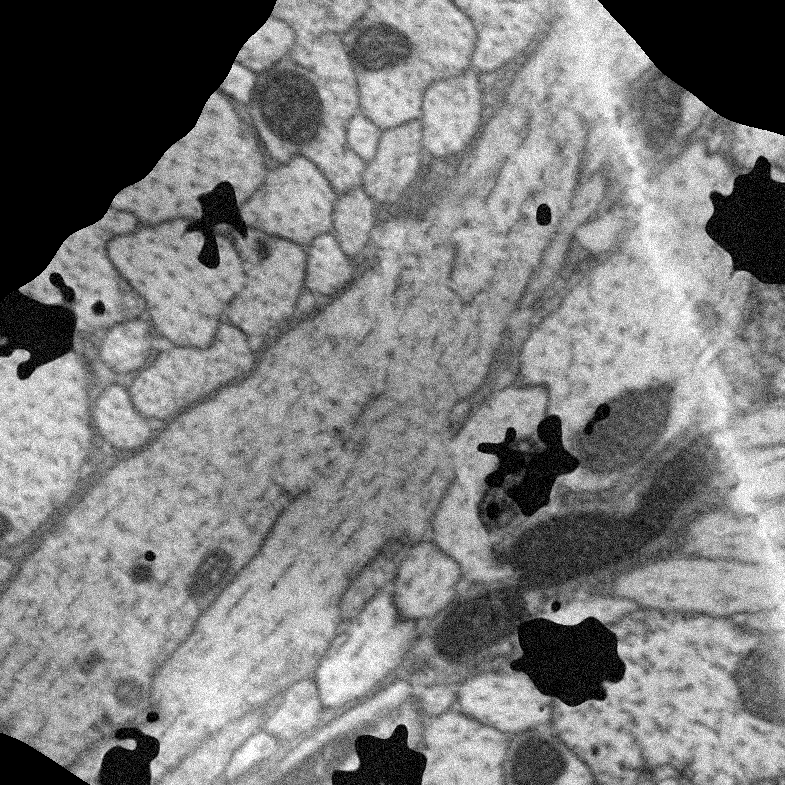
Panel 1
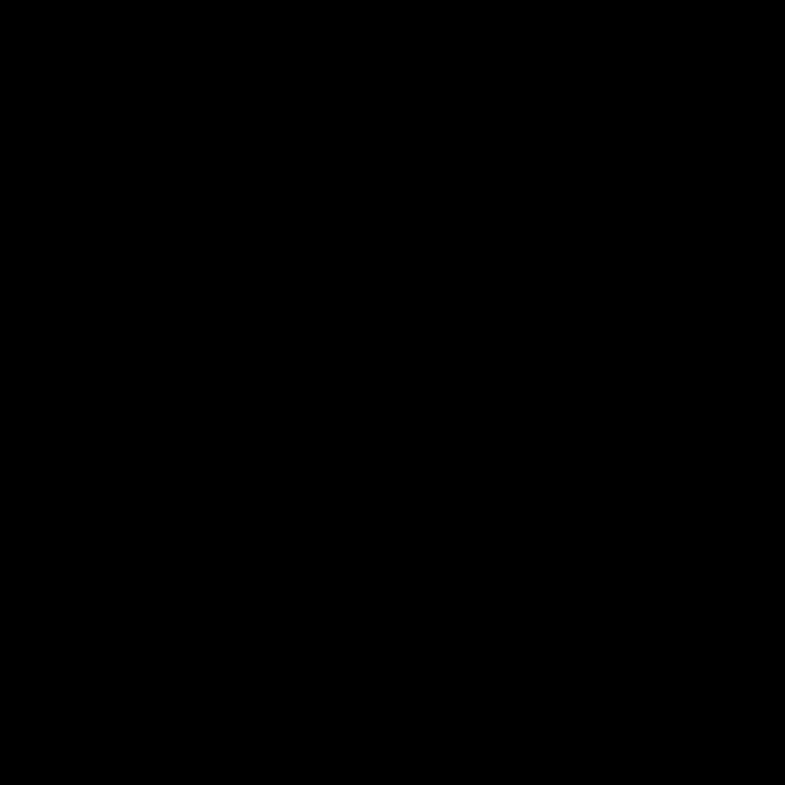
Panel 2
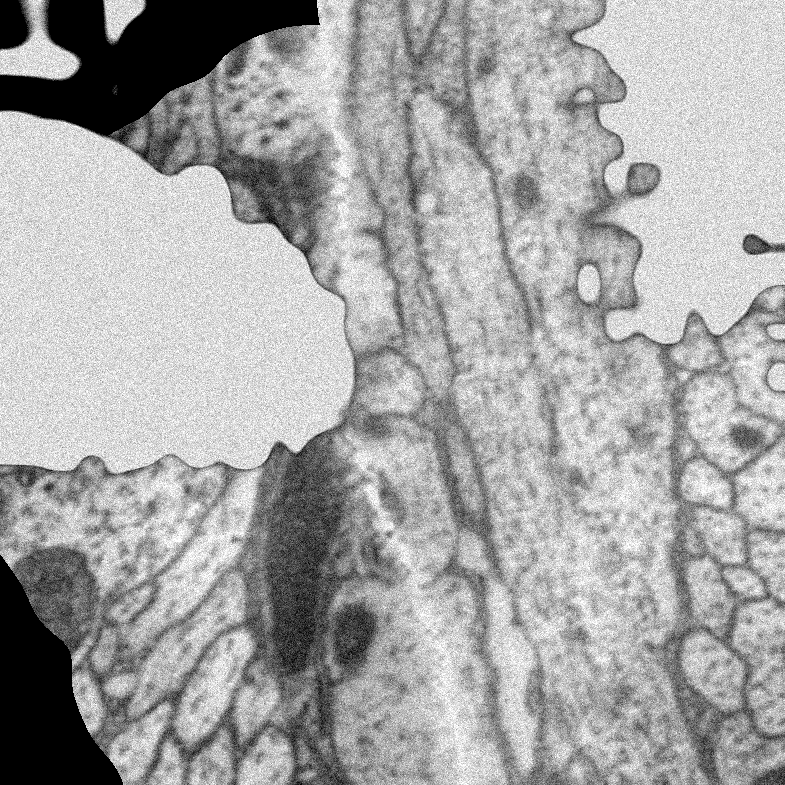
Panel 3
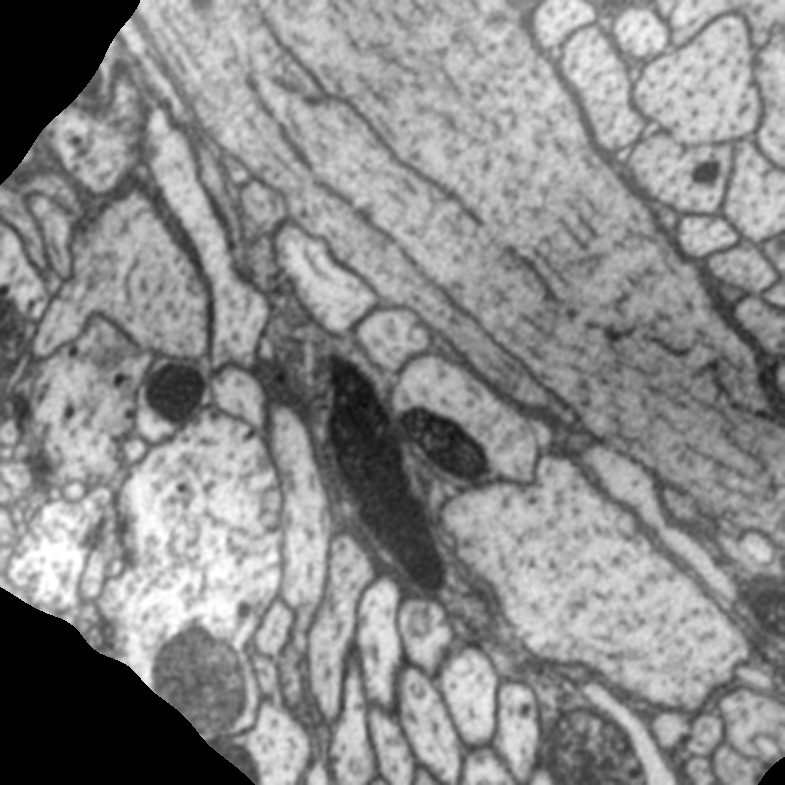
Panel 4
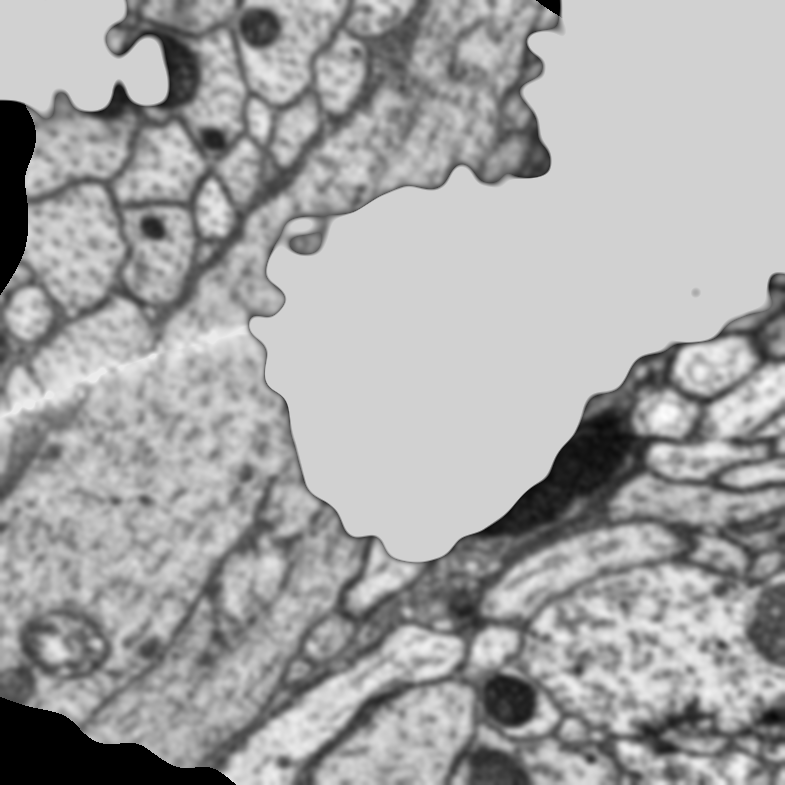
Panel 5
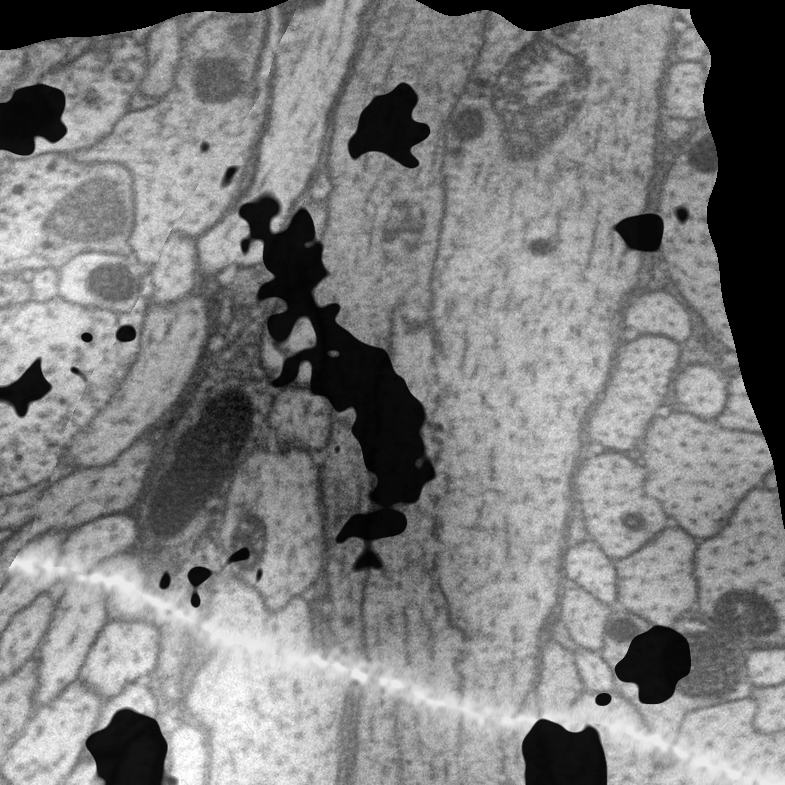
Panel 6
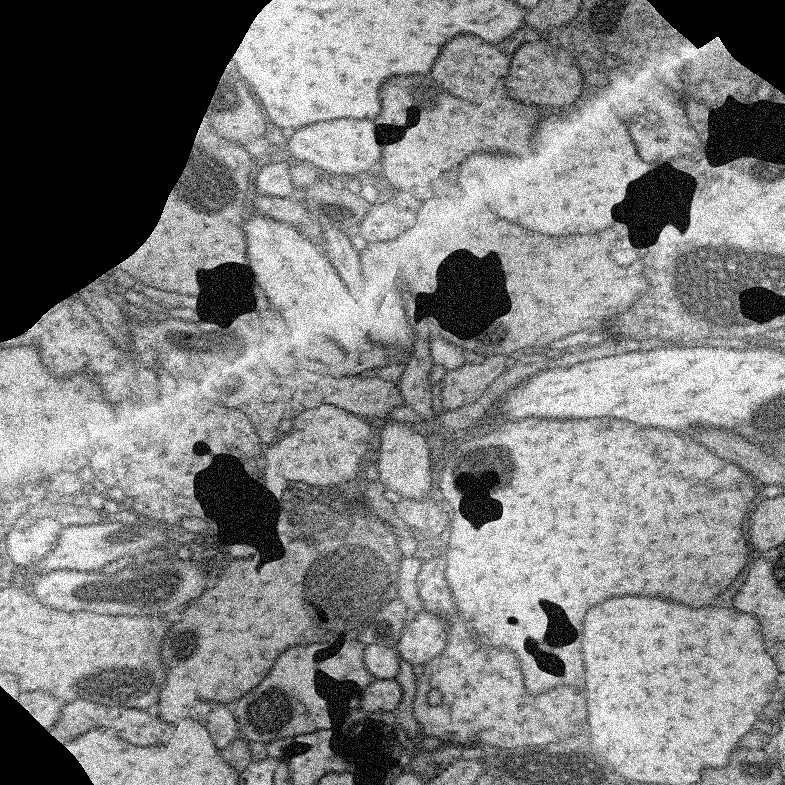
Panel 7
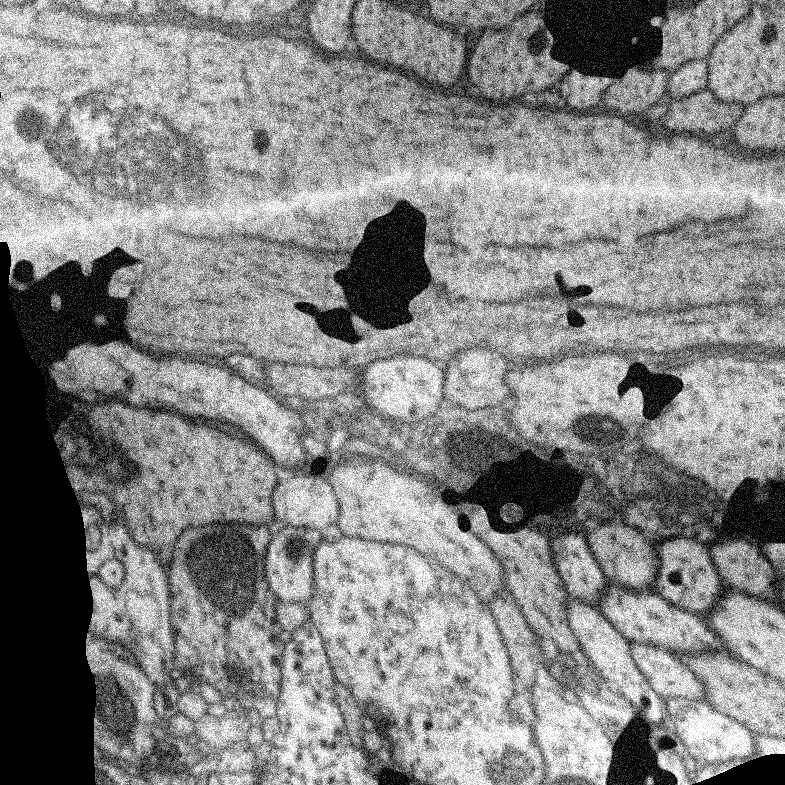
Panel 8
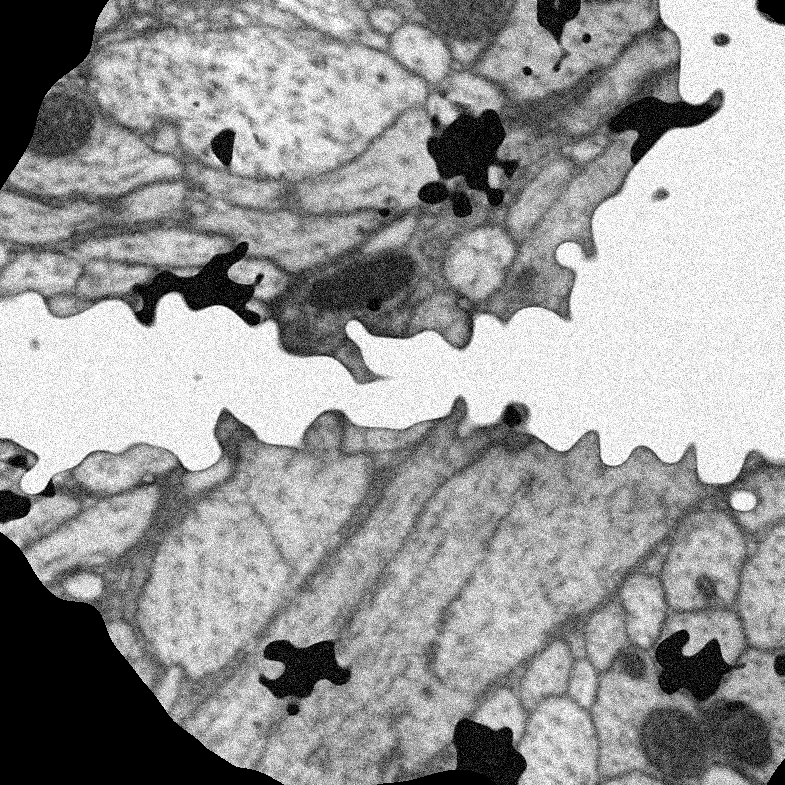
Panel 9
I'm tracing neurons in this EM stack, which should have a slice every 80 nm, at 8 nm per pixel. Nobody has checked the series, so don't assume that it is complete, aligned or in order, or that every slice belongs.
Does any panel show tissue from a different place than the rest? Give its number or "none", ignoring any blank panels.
7

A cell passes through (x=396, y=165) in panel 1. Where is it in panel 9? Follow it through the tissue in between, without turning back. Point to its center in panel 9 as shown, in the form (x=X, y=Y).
(x=549, y=675)

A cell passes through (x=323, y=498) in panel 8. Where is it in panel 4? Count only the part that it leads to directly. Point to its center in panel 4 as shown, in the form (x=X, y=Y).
(x=237, y=391)

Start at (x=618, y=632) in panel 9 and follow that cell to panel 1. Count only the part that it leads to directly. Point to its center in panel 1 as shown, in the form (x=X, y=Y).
(x=354, y=217)

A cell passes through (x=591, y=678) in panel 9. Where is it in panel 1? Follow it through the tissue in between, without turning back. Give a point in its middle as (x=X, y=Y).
(x=362, y=137)

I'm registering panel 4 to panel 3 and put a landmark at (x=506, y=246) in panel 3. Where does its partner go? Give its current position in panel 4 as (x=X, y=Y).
(x=401, y=149)

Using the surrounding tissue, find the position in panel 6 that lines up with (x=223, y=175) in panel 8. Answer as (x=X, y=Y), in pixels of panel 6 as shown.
(x=507, y=206)

